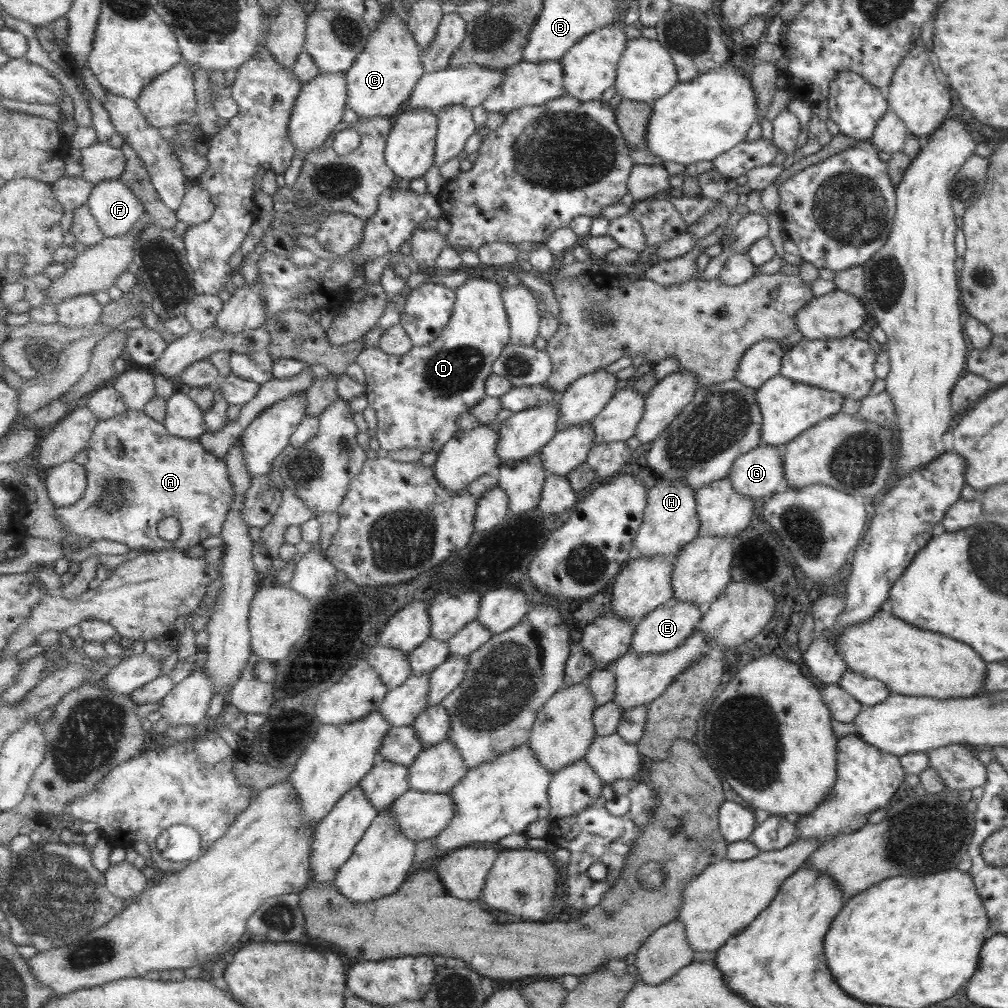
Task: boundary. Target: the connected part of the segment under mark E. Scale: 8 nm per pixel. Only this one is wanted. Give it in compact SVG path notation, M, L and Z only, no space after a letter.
M678 598L670 600L663 607L652 611L642 624L637 626L633 642L634 652L641 655L662 654L683 646L702 626L704 615L696 603L687 603Z

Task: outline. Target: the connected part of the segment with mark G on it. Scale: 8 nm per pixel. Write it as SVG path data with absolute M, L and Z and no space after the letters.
M762 442L759 447L739 456L739 459L735 461L735 465L731 469L728 479L731 480L731 485L740 494L751 498L753 501L756 498L766 500L776 493L781 493L786 488L786 480L782 468L782 456L782 452L775 446Z

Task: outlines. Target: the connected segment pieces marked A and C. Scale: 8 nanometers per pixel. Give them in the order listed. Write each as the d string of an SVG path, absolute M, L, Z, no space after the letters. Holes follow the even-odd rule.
M157 396L148 404L146 412L127 411L111 420L101 420L87 447L89 462L85 468L89 487L86 496L74 506L55 506L65 524L68 537L115 541L128 545L133 551L140 548L190 549L223 534L235 502L232 470L226 458L216 456L199 440L188 440L171 434L165 425L168 414L168 400ZM169 516L182 521L182 537L176 542L164 540L158 532L162 520Z
M398 14L382 18L379 28L370 37L367 51L358 63L347 72L349 107L359 116L371 119L375 116L392 116L405 109L420 79L427 73L423 62L423 50L415 33Z

